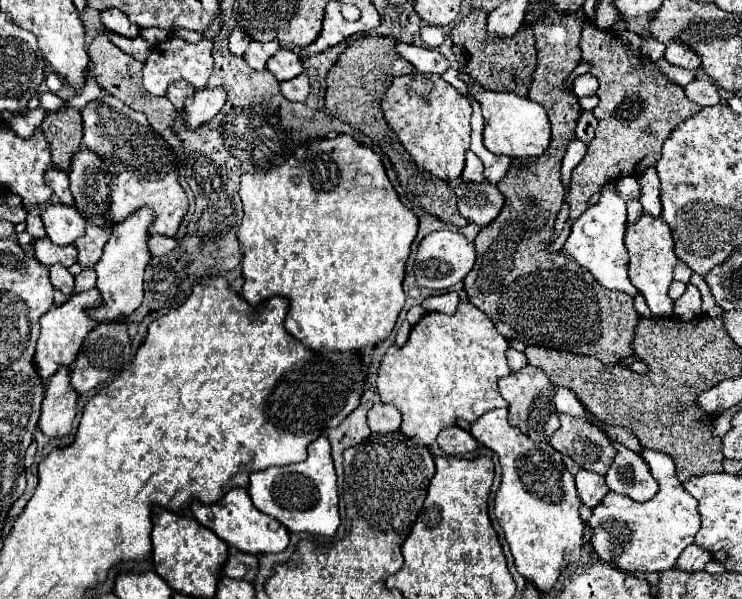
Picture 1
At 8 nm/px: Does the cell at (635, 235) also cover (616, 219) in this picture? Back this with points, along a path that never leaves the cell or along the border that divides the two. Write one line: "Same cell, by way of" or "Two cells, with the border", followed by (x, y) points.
Two cells, with the border (628, 225), (625, 235), (625, 247), (629, 254), (629, 267), (627, 273), (630, 282), (632, 282), (632, 284), (639, 291)

